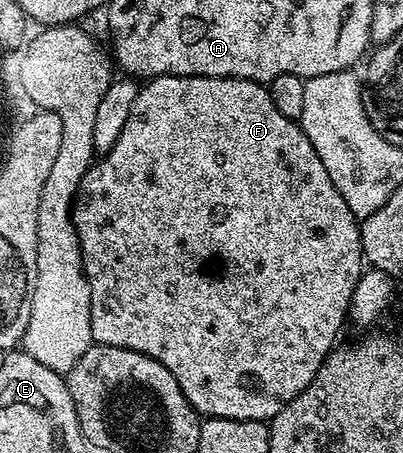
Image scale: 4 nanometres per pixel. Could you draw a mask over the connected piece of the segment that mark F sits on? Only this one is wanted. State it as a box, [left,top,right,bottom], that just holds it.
[72,76,366,422]

